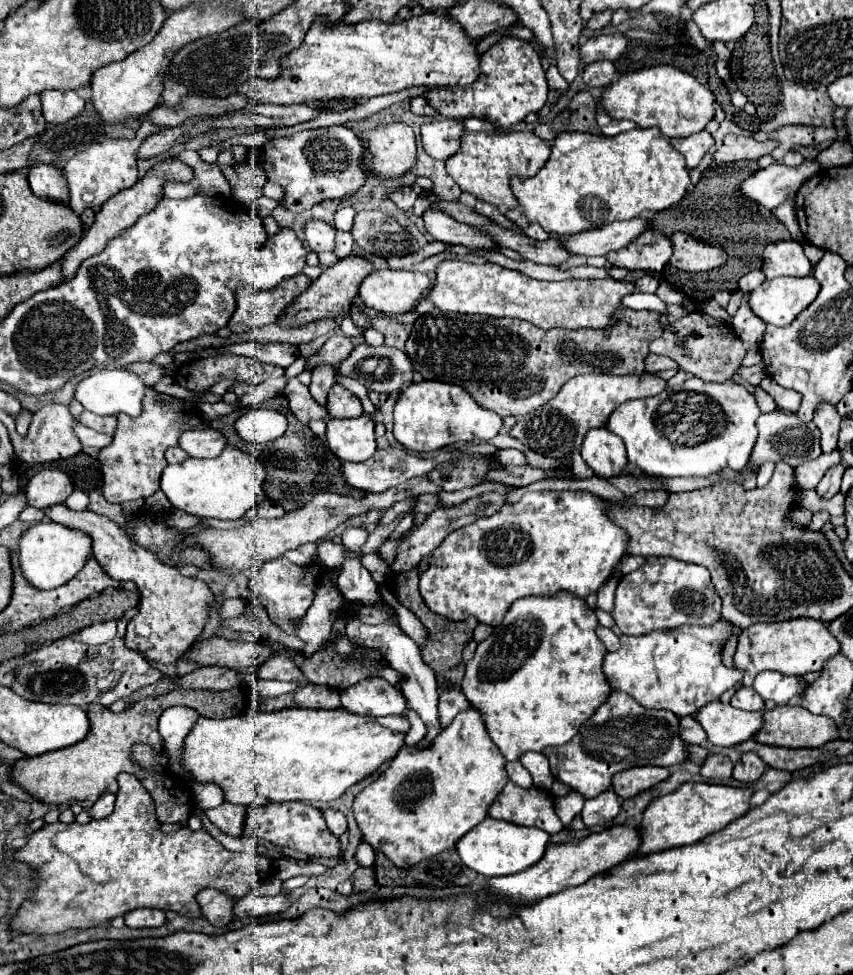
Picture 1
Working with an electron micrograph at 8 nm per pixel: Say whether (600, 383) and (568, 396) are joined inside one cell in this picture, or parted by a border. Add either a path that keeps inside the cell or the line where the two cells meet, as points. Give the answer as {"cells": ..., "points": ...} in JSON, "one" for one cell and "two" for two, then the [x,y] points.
{"cells":"one","points":[[580,386]]}

